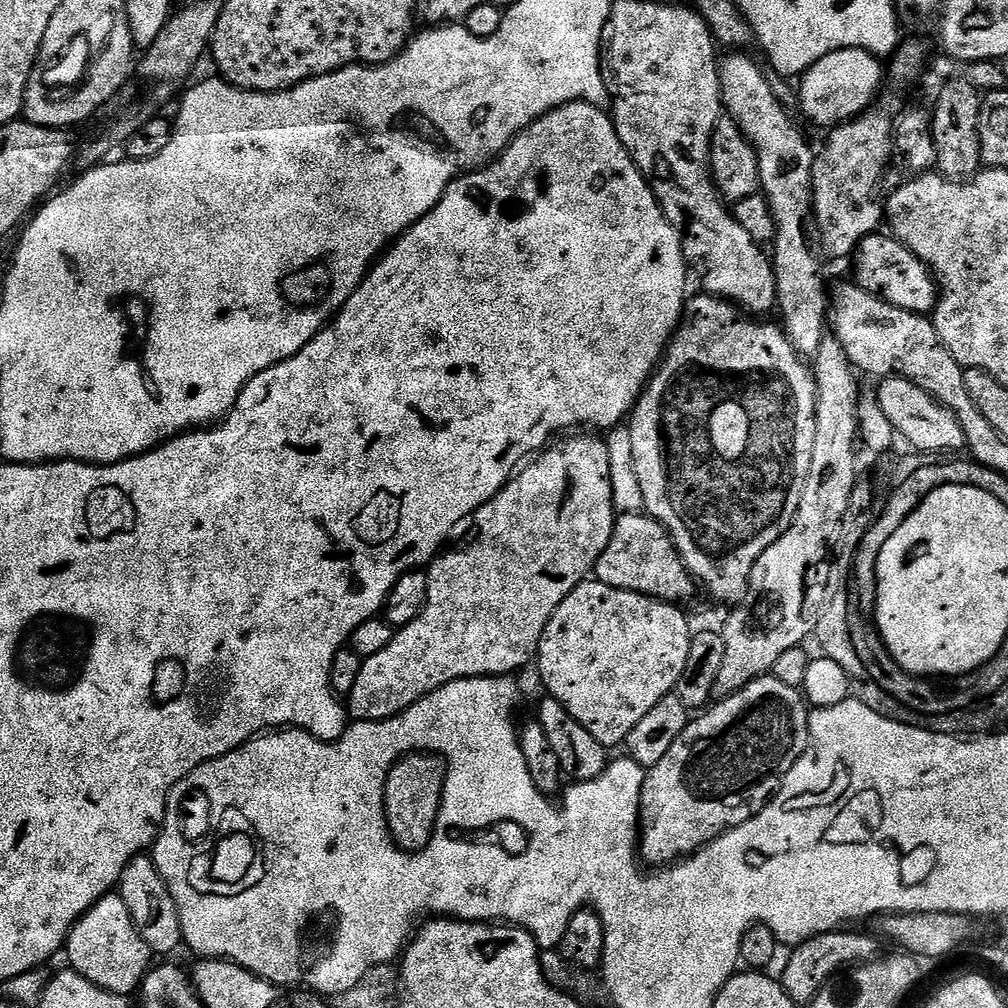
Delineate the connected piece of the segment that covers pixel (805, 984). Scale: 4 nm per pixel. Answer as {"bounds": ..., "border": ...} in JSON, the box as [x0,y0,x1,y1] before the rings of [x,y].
{"bounds":[778,930,881,1006],"border":[[[837,930],[810,938],[804,944],[797,944],[791,949],[788,961],[784,964],[784,973],[778,976],[784,993],[797,1006],[811,1005],[812,1000],[833,978],[839,977],[845,970],[857,964],[866,964],[881,955],[881,941],[875,935],[866,936],[852,932],[856,930]]]}

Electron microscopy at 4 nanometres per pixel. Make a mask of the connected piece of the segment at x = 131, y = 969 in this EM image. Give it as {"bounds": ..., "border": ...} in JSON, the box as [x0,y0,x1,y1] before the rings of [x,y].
{"bounds":[66,894,154,997],"border":[[[118,894],[103,896],[96,905],[72,928],[68,936],[66,953],[71,971],[82,974],[107,992],[119,996],[131,997],[144,983],[154,964],[154,954],[146,942],[142,942],[142,934],[134,926],[130,918],[130,910],[126,910],[126,902]]]}

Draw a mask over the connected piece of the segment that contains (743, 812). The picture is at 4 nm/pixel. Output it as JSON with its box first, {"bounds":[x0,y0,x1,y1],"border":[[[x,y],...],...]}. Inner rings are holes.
{"bounds":[638,676,809,866],"border":[[[759,676],[742,690],[716,703],[701,711],[697,720],[696,717],[689,719],[686,730],[678,734],[678,742],[670,746],[662,762],[647,769],[640,799],[638,833],[638,852],[645,865],[671,866],[714,843],[729,828],[745,824],[754,815],[754,808],[748,805],[744,795],[767,776],[783,777],[808,749],[809,705],[801,689],[778,682],[776,676]]]}

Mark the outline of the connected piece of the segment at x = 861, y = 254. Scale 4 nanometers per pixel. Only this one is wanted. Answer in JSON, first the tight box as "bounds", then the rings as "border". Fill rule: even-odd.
{"bounds":[854,234,938,316],"border":[[[873,234],[859,244],[854,253],[854,283],[866,294],[874,294],[890,306],[928,316],[938,303],[938,284],[928,265],[922,263],[905,244],[891,234]]]}

